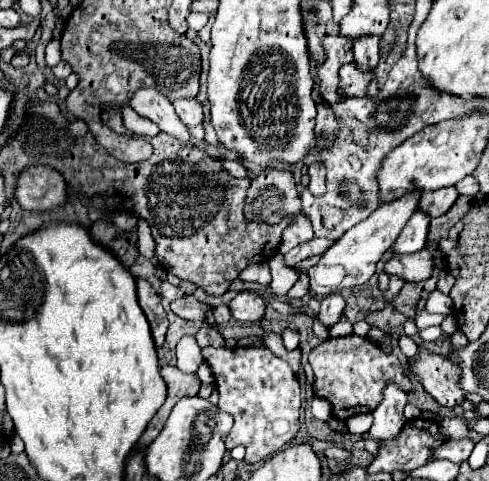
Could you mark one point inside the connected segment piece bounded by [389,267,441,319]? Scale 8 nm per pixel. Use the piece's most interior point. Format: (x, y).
(405, 301)

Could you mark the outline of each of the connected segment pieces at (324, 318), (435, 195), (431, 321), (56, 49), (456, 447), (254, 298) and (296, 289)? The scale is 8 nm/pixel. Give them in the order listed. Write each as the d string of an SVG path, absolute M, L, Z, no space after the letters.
M335 295L335 297L325 297L325 299L321 301L321 311L319 311L317 317L319 317L319 321L321 321L327 329L331 329L331 327L339 321L343 309L345 309L343 297L339 297L339 295Z
M447 187L447 189L439 189L439 191L425 191L421 195L421 209L425 209L433 217L439 217L453 207L457 197L459 197L459 193L455 187Z
M423 306L422 311L415 319L415 323L417 323L419 329L425 329L430 326L439 326L443 319L444 315L430 314L425 310L425 307Z
M53 39L47 43L45 47L45 61L49 67L55 67L61 61L61 47L59 47L59 39Z
M447 439L445 443L439 445L439 449L433 449L433 459L447 459L453 463L461 463L471 455L473 441L467 439Z
M243 291L229 303L229 309L235 321L257 323L265 315L265 301L253 291Z
M305 271L299 275L297 283L289 289L289 293L287 293L287 295L289 295L289 297L293 297L293 299L303 299L305 295L309 295L309 277L307 277L307 273L305 273Z

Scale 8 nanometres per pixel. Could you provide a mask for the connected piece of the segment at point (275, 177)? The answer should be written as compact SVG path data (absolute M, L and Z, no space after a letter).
M263 169L251 179L247 191L247 221L279 223L285 215L301 211L301 197L289 169Z

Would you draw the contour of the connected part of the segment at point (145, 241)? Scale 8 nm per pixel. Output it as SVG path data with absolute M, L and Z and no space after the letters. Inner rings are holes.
M139 219L139 253L145 255L147 259L153 261L153 265L159 265L159 261L155 259L155 241L151 237L151 229L149 223L145 219Z

